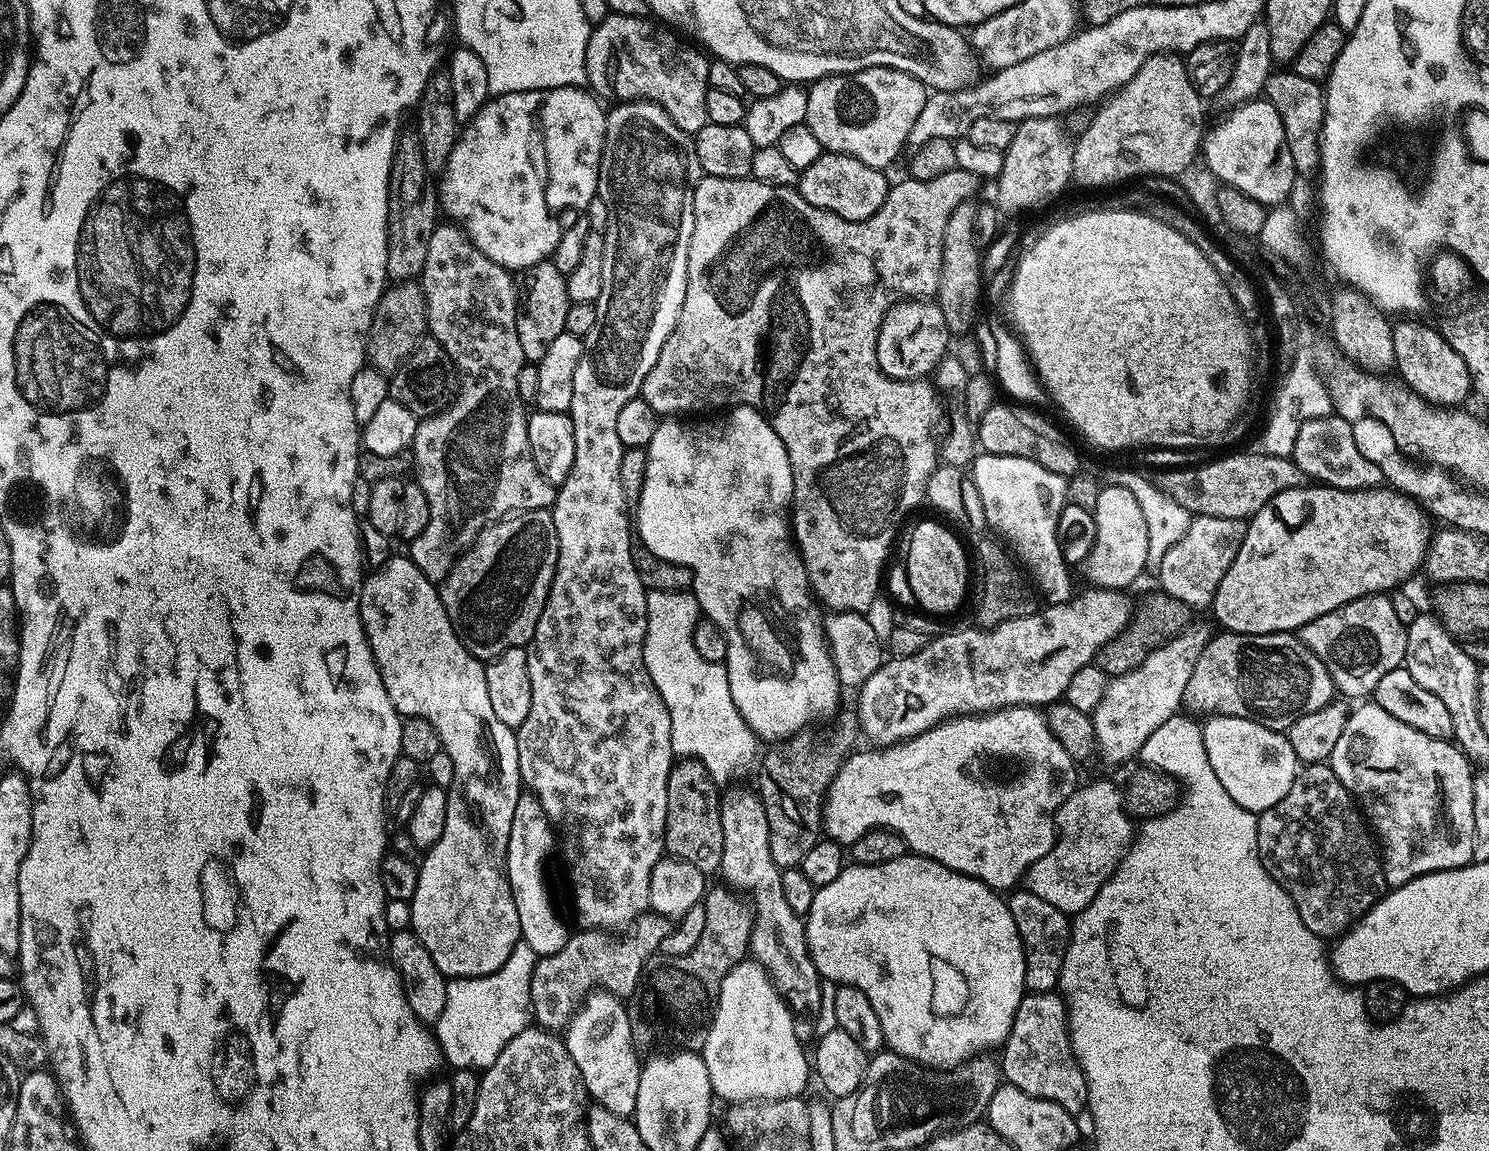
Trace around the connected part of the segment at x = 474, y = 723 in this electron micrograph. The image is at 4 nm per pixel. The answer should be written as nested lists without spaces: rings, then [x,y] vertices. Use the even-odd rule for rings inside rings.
[[[389,555],[387,562],[381,568],[375,569],[365,579],[364,585],[360,588],[360,621],[364,627],[364,633],[368,639],[368,645],[372,651],[372,657],[376,660],[376,665],[380,671],[382,682],[386,686],[386,694],[390,702],[395,706],[401,717],[417,716],[426,718],[434,730],[438,730],[440,747],[446,754],[450,754],[450,762],[454,762],[454,782],[446,789],[448,793],[448,805],[446,806],[446,830],[442,830],[442,838],[434,842],[434,846],[423,853],[419,861],[419,872],[417,874],[417,889],[410,901],[412,905],[412,926],[410,931],[430,950],[430,958],[434,958],[434,966],[442,970],[445,978],[455,978],[458,976],[489,976],[494,974],[508,961],[510,954],[516,944],[521,943],[520,923],[518,922],[518,906],[512,897],[512,887],[508,881],[508,847],[510,846],[510,826],[514,822],[514,806],[518,806],[518,798],[522,791],[522,781],[518,770],[518,742],[514,729],[506,726],[506,722],[501,722],[494,715],[494,710],[490,703],[490,693],[486,690],[486,674],[484,664],[477,656],[471,656],[466,650],[466,646],[458,638],[450,618],[440,601],[440,594],[437,585],[414,566],[414,562],[407,555]]]

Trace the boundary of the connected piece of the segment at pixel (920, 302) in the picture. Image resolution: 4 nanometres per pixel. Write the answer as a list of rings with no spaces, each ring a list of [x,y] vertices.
[[[935,299],[901,300],[888,311],[886,318],[882,318],[876,347],[878,366],[882,374],[895,380],[922,380],[931,377],[936,365],[949,351],[948,339],[950,333]]]

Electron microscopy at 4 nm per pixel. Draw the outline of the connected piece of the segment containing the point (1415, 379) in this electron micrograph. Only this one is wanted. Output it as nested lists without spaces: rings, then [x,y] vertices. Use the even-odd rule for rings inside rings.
[[[1404,318],[1399,322],[1393,323],[1392,333],[1394,334],[1394,358],[1396,359],[1394,368],[1398,373],[1399,379],[1403,381],[1407,387],[1411,388],[1417,396],[1427,400],[1430,404],[1435,404],[1438,408],[1454,408],[1463,405],[1467,396],[1473,395],[1472,379],[1466,370],[1466,362],[1462,362],[1462,354],[1458,354],[1458,350],[1454,350],[1454,346],[1450,346],[1446,342],[1443,331],[1439,327],[1431,328],[1428,324],[1419,324],[1416,318]]]

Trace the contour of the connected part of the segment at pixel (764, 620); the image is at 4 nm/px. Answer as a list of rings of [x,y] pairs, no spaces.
[[[737,404],[725,411],[723,414],[717,415],[715,418],[704,418],[701,424],[691,424],[691,419],[688,418],[664,418],[657,423],[654,430],[654,438],[650,438],[650,442],[647,446],[648,461],[646,462],[646,482],[642,482],[642,494],[640,495],[640,501],[638,506],[634,510],[634,528],[638,533],[638,540],[643,547],[648,551],[653,552],[658,558],[662,558],[666,562],[674,562],[675,564],[681,564],[686,566],[692,572],[692,587],[690,589],[693,596],[700,604],[701,613],[707,619],[714,621],[721,630],[726,634],[726,642],[728,643],[728,658],[726,661],[726,667],[728,669],[728,681],[730,682],[730,698],[734,698],[734,706],[738,706],[738,714],[742,714],[742,718],[750,726],[752,733],[756,735],[761,741],[772,740],[768,742],[784,742],[789,738],[795,737],[797,734],[803,733],[804,728],[811,720],[816,720],[819,716],[828,716],[832,711],[835,713],[837,709],[841,707],[840,704],[840,692],[842,693],[842,685],[840,679],[836,677],[836,671],[834,670],[834,662],[830,658],[828,653],[828,643],[824,641],[824,626],[822,623],[821,613],[816,613],[818,609],[817,601],[812,594],[812,587],[808,581],[808,575],[806,574],[806,566],[802,562],[800,557],[800,550],[796,546],[794,539],[794,533],[790,527],[790,509],[792,506],[792,495],[794,494],[794,474],[790,470],[790,458],[786,454],[786,446],[782,446],[782,438],[778,438],[778,434],[774,434],[774,426],[770,426],[770,422],[766,419],[757,408],[751,408],[745,404]]]

